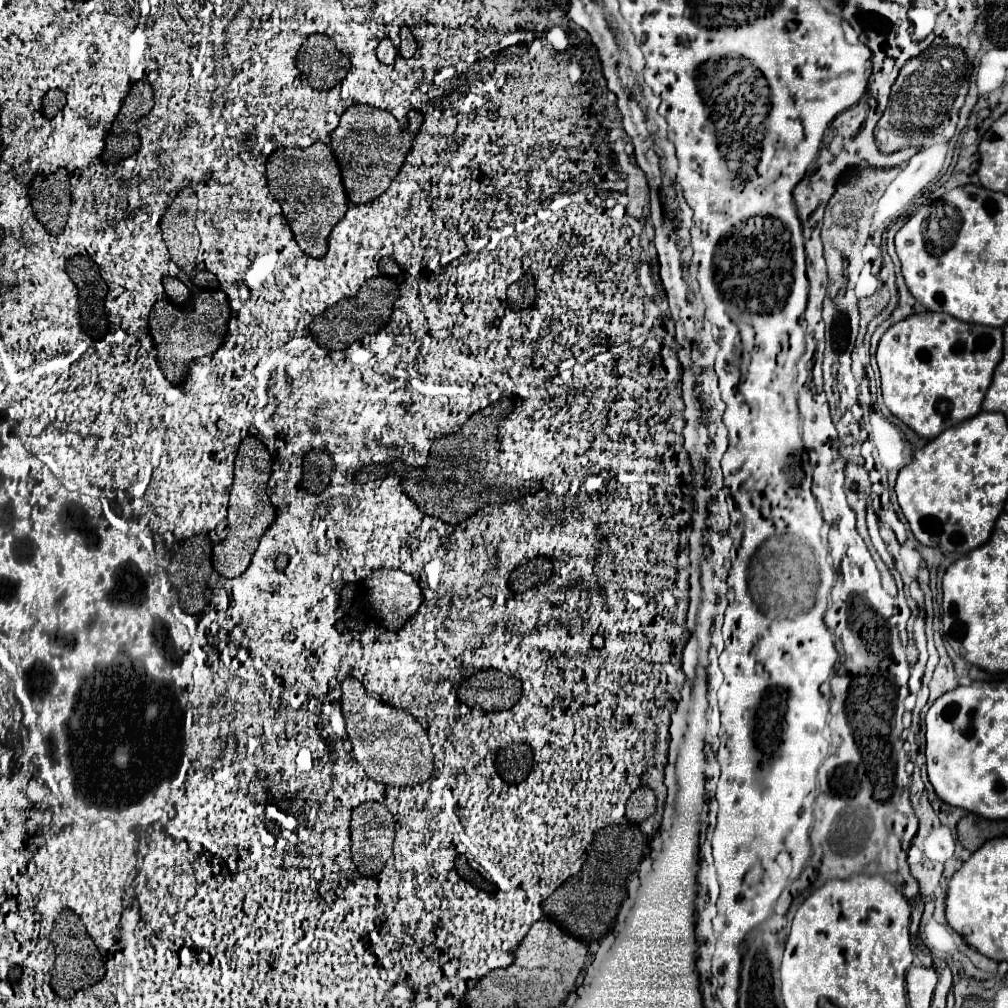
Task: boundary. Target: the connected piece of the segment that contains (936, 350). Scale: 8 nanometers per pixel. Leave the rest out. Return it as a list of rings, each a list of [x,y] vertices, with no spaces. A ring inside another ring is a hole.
[[[945,312],[913,314],[893,324],[879,340],[877,366],[883,402],[919,436],[935,438],[981,410],[1001,354],[1003,332],[999,328],[961,322]]]

